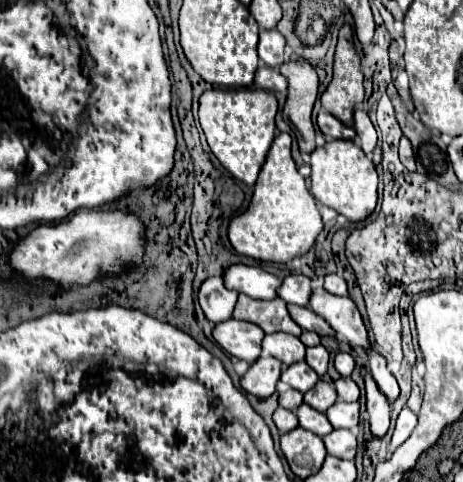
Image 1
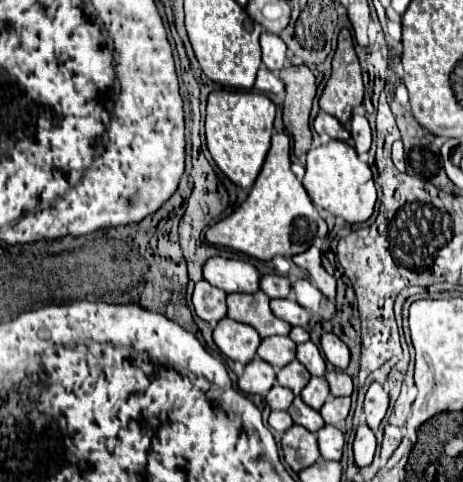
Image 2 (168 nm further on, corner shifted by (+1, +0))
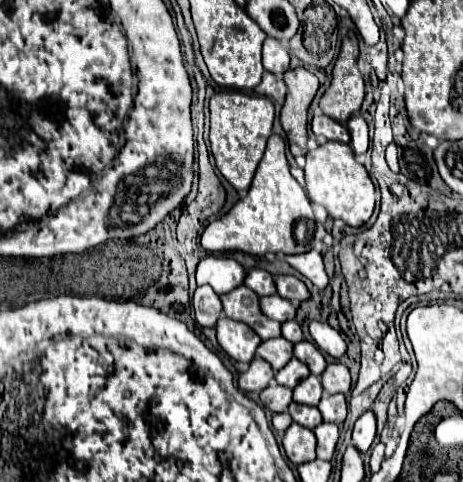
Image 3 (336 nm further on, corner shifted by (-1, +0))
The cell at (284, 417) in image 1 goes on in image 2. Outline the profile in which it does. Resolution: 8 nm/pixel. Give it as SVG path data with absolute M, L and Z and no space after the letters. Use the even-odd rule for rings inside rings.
M272 411L270 417L268 417L268 425L270 425L276 433L284 433L284 431L290 429L294 423L292 423L292 417L288 415L288 411Z

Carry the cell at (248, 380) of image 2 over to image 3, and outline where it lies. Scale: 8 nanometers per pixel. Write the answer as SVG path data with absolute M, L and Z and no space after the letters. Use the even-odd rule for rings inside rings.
M256 357L256 359L250 363L250 369L240 375L238 385L240 385L242 391L262 391L262 389L268 387L268 383L270 383L272 379L274 379L272 367L270 367L264 359Z

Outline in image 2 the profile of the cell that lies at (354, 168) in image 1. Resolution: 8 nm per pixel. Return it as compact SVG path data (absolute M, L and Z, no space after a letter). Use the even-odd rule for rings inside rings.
M330 141L318 149L310 149L306 157L306 175L304 187L316 207L330 211L336 217L346 219L348 223L362 223L370 219L376 203L374 177L368 163L362 163L356 155L356 149L344 141Z

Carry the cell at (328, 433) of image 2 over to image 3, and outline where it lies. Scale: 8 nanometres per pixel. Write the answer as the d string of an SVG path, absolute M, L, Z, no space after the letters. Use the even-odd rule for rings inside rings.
M322 423L314 429L316 439L318 439L318 447L316 447L316 457L330 461L338 443L338 427L334 423Z

